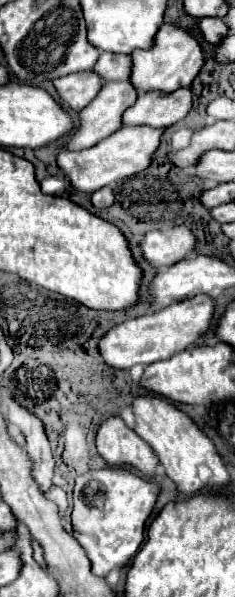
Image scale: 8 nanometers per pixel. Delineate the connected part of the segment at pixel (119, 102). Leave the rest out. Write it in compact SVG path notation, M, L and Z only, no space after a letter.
M128 81L104 83L94 101L78 113L80 123L64 141L62 149L80 151L112 135L118 127L122 127L122 111L132 107L136 99L136 91Z

